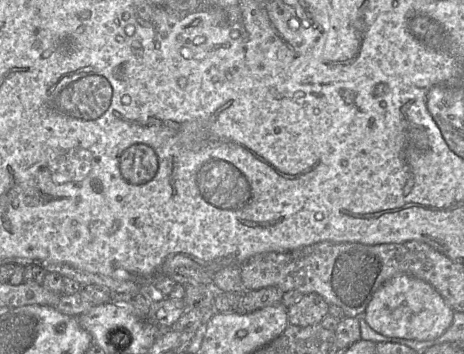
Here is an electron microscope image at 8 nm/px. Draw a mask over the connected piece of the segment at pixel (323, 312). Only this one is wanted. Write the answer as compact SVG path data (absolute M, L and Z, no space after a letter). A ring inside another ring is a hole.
M309 293L304 294L287 311L289 324L305 327L321 323L328 314L329 304L319 294Z

